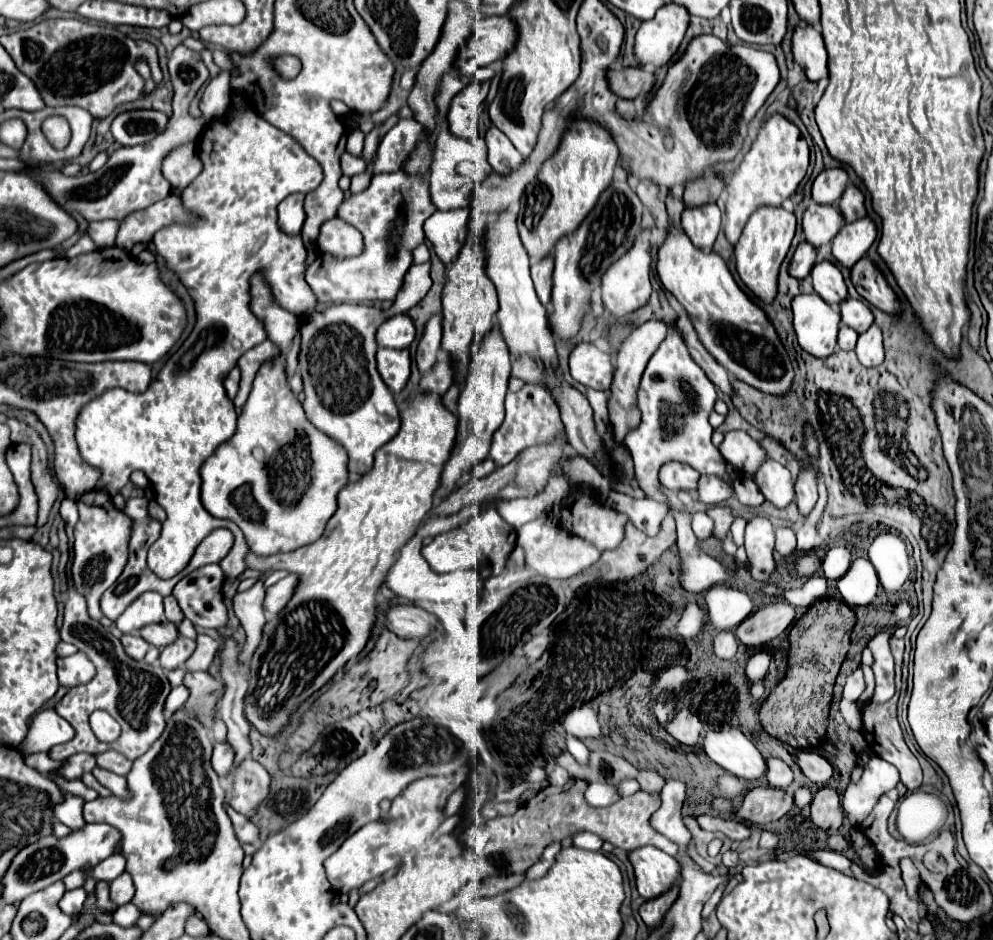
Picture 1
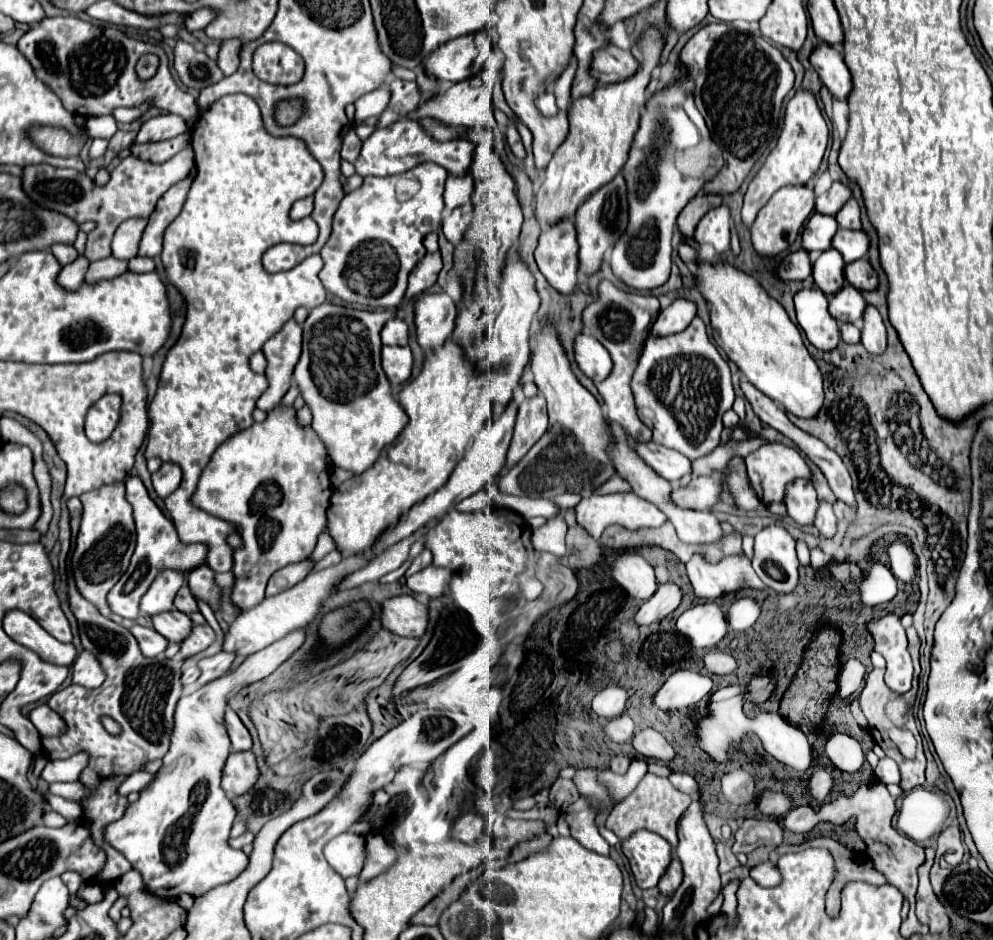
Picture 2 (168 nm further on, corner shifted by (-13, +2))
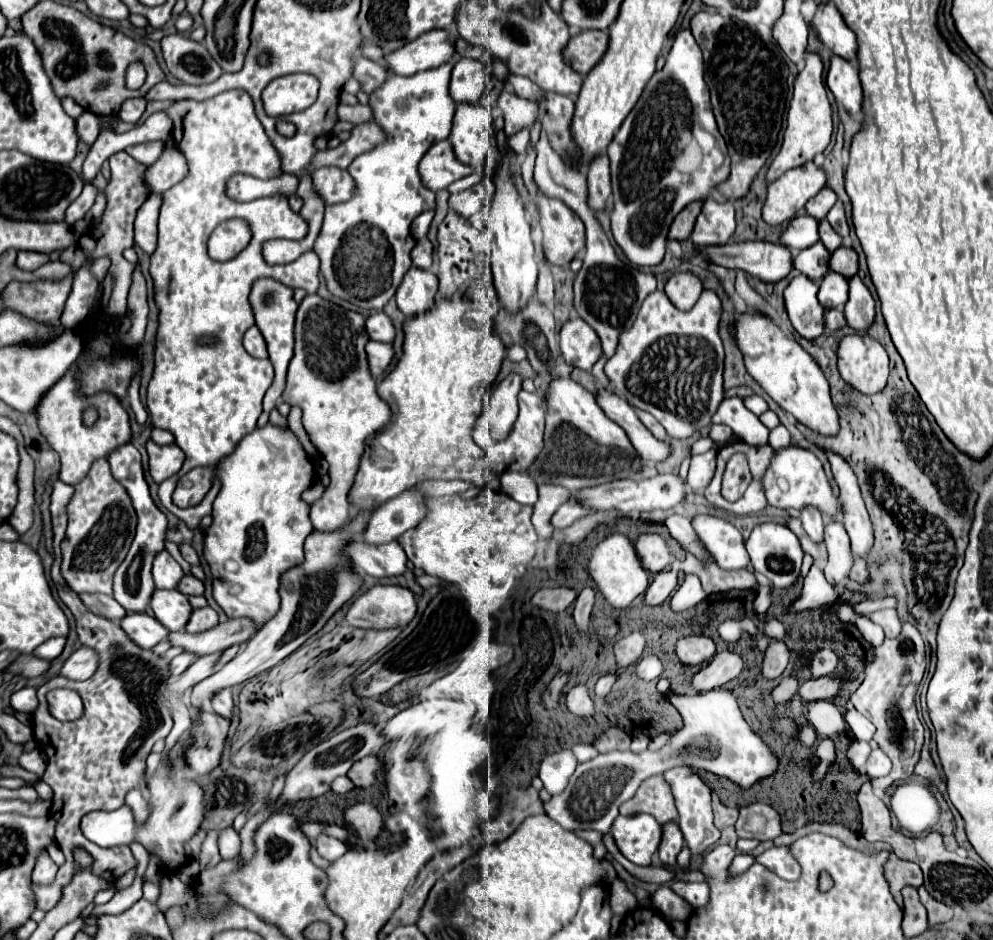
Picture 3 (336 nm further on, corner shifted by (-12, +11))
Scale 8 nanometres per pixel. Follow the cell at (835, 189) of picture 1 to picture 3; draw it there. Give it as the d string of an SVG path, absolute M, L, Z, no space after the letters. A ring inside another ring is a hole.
M824 186L812 200L808 200L808 204L806 204L806 212L808 212L810 216L816 216L818 220L822 220L822 218L830 212L830 208L834 206L836 200L838 200L836 192L834 192L832 188Z

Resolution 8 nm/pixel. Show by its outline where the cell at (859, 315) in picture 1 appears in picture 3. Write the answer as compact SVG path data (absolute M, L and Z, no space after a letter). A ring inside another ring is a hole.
M830 270L828 276L824 276L820 282L818 300L826 310L842 308L848 302L848 278Z

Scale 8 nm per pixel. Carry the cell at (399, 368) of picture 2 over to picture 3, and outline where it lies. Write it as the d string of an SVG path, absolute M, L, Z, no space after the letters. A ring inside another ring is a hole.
M370 340L368 342L368 362L370 362L372 376L376 376L376 378L382 376L390 368L394 356L396 356L396 352L394 352L392 344Z

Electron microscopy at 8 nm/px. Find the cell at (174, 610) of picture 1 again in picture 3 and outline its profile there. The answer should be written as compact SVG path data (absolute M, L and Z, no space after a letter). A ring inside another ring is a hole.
M184 576L178 584L178 590L184 596L202 596L204 594L204 584L194 576Z

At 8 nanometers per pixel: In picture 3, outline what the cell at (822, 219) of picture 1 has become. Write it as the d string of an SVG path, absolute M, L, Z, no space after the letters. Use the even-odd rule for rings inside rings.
M802 214L794 220L790 220L790 226L782 234L782 244L790 248L792 256L796 256L820 240L818 226L820 226L820 220L808 216L808 214Z

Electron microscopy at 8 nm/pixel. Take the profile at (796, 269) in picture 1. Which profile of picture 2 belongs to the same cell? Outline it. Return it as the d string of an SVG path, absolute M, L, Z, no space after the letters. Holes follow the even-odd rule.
M799 249L789 253L787 257L781 259L781 263L775 269L775 275L783 281L803 281L811 275L811 261L809 255Z

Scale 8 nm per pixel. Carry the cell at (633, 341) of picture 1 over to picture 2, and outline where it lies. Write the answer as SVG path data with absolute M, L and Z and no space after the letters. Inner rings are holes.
M675 299L669 307L661 309L651 333L653 335L673 335L673 333L681 333L695 317L697 313L697 305L689 299Z

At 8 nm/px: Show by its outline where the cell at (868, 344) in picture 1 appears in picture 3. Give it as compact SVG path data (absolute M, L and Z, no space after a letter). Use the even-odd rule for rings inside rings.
M858 276L850 278L850 298L848 306L844 306L844 316L848 326L856 332L868 332L868 328L874 324L876 302Z

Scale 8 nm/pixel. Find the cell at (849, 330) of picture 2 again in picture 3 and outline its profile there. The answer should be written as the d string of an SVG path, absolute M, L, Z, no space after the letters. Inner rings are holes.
M836 308L836 310L828 310L826 312L826 328L828 330L840 330L846 326L846 318L844 318L844 312L842 308Z

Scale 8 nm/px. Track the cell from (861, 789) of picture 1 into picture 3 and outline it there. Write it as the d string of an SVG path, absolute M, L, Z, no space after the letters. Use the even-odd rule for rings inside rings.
M880 748L872 750L872 754L870 754L870 758L868 758L866 774L868 774L870 778L878 778L878 776L886 776L890 770L892 770L892 762L888 760L888 756L886 756Z

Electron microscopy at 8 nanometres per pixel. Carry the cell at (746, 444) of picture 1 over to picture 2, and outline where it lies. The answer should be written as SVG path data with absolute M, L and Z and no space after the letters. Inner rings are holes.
M769 443L769 445L763 445L761 449L757 449L755 453L749 453L747 459L747 475L749 475L749 481L759 497L759 501L769 507L771 503L781 503L785 501L785 489L789 483L793 483L795 479L813 479L811 475L811 469L807 467L805 459L799 455L799 451L787 447L787 445L781 445L781 443Z

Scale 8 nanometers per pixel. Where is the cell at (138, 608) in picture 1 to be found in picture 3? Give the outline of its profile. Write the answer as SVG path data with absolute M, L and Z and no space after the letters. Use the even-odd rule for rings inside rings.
M164 550L154 560L152 576L154 576L156 590L174 590L176 584L182 580L184 572L182 572L180 564L172 558L172 554L168 550Z

